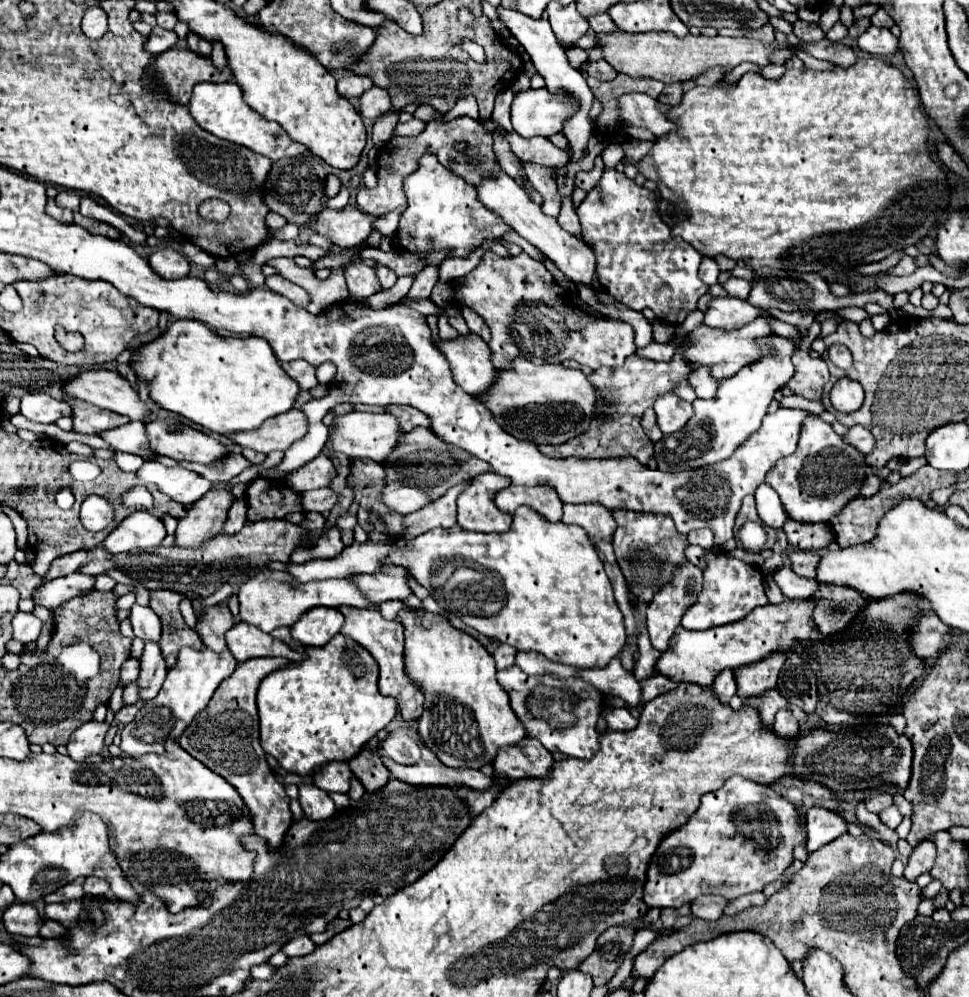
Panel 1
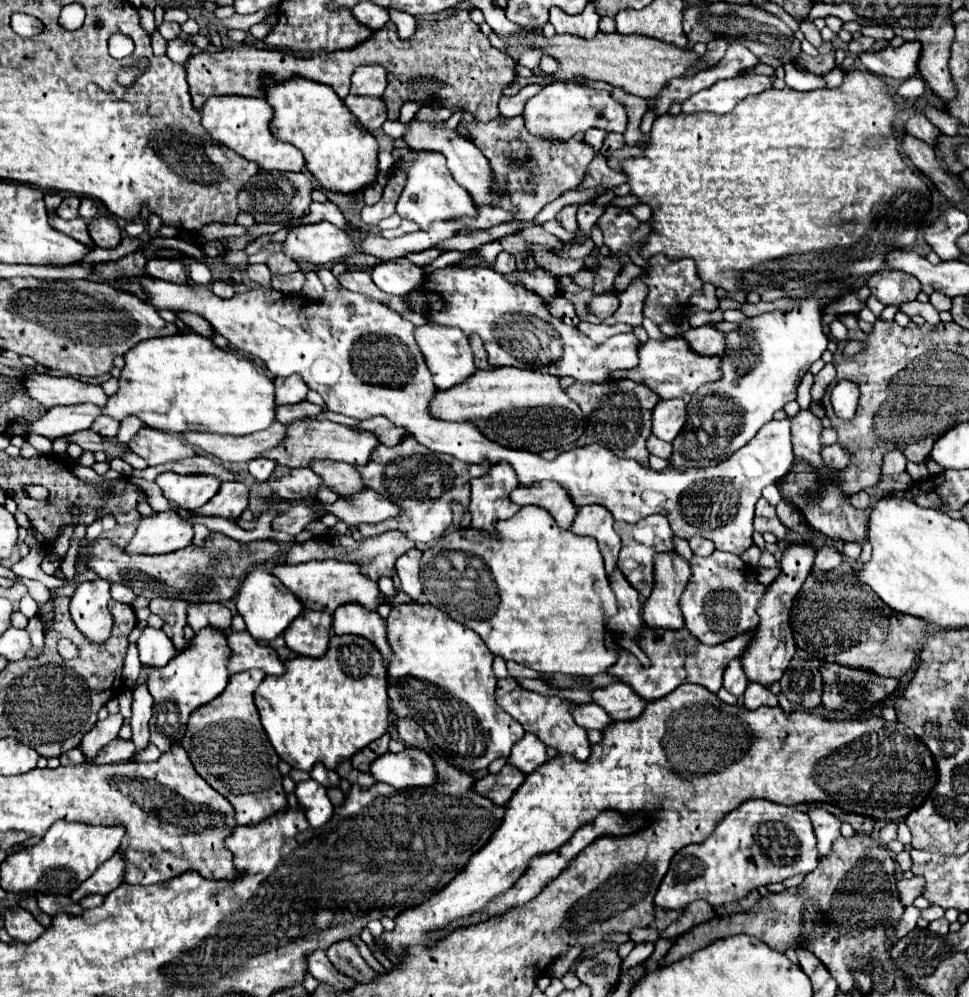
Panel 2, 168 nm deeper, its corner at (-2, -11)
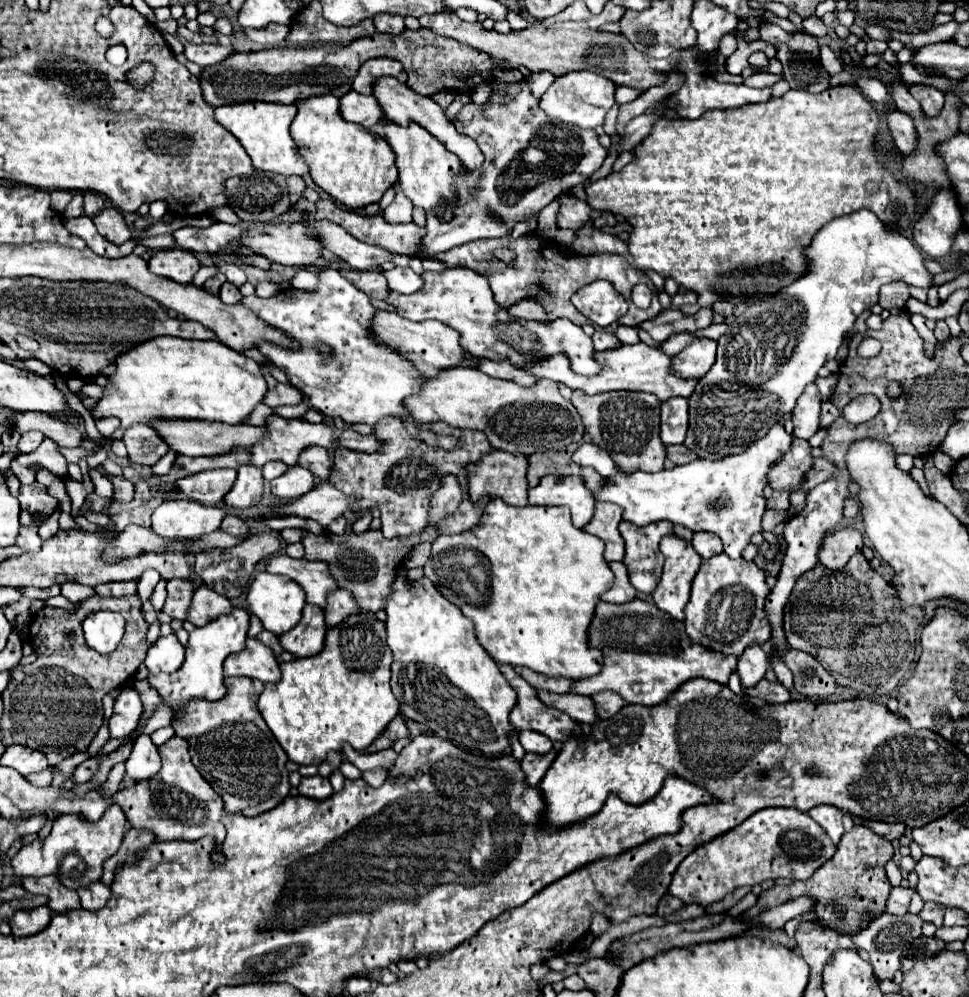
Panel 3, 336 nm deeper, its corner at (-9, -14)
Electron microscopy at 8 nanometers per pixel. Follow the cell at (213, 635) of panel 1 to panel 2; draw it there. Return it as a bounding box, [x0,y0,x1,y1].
[188,603,232,633]

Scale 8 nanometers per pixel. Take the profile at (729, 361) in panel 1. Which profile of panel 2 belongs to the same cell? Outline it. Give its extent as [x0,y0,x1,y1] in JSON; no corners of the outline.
[610,337,720,403]

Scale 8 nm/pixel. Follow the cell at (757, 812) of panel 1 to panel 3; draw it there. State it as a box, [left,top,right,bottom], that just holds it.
[669,808,835,906]

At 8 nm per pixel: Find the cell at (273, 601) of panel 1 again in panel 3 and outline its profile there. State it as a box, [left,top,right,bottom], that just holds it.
[247,572,305,636]

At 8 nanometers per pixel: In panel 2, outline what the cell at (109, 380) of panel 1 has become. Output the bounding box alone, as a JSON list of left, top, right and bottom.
[24,373,108,409]

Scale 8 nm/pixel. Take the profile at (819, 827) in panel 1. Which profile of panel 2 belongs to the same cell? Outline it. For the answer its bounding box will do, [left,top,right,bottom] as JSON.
[806,807,842,855]

